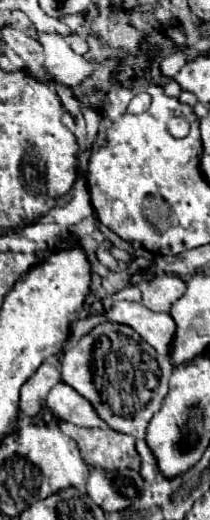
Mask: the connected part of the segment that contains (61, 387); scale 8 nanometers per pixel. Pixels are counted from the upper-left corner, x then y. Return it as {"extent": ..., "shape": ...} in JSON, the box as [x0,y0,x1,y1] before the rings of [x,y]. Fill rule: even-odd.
{"extent":[45,381,105,429],"shape":[[[59,381],[45,399],[45,409],[51,415],[59,415],[59,419],[69,421],[79,427],[101,427],[105,429],[105,421],[101,421],[95,413],[95,407],[79,397],[69,385]]]}

